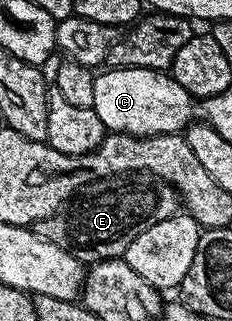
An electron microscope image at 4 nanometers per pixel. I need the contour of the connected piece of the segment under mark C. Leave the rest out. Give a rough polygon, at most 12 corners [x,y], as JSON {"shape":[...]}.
{"shape":[[106,69],[93,109],[107,132],[172,135],[196,100],[156,71]]}

